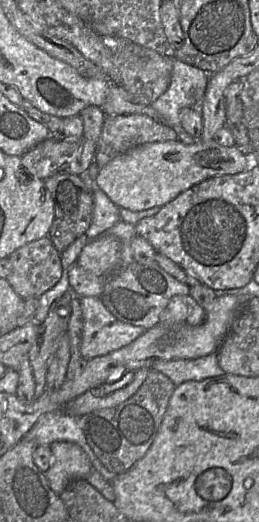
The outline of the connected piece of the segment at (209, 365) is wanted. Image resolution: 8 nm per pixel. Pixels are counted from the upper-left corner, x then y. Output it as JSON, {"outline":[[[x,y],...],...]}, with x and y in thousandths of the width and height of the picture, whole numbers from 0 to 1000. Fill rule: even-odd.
{"outline":[[[834,676],[753,688],[610,688],[591,693],[587,707],[645,720],[680,739],[714,730],[772,730],[869,715],[846,701]]]}

